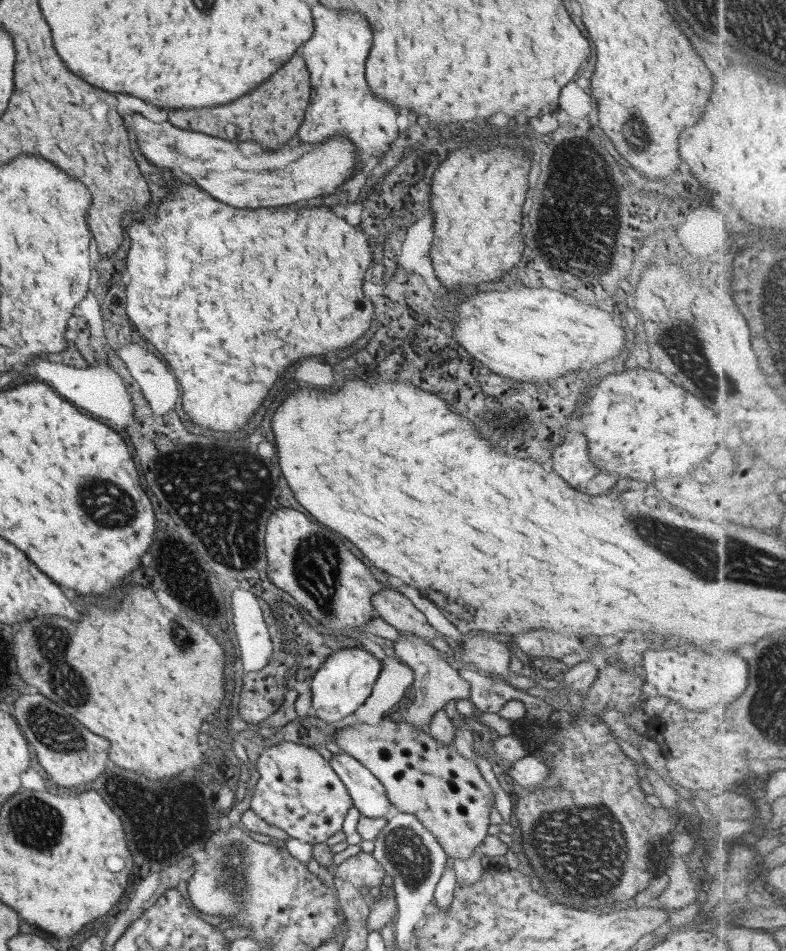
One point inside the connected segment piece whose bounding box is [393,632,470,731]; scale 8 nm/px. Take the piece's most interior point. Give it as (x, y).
(435, 683)

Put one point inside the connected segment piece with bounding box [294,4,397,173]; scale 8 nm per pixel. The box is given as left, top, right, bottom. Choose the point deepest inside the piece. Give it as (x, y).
(340, 104)

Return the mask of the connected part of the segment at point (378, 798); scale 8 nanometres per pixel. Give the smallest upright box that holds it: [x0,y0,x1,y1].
[327,753,394,820]

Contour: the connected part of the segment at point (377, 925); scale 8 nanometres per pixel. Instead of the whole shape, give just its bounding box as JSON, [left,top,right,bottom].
[365,886,398,931]

